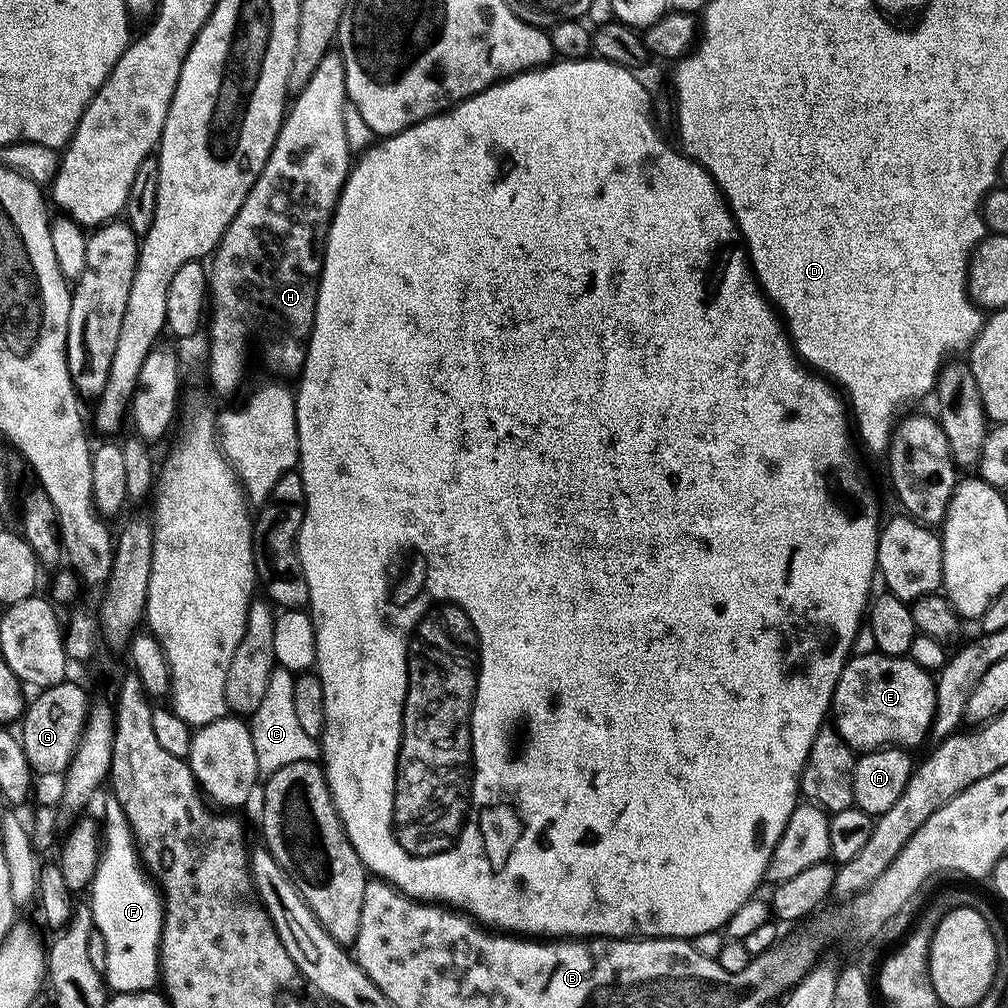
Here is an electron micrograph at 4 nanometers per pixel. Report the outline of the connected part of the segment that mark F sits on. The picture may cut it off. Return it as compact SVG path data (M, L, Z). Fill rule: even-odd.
M108 798L104 804L104 824L100 860L96 863L96 873L90 885L92 923L106 944L106 964L102 975L113 993L147 992L157 987L160 975L162 893L146 875L132 839L132 828L122 806L114 798Z

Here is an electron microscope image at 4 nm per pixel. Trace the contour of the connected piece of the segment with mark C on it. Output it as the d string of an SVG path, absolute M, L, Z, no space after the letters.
M276 666L272 669L264 698L250 722L259 773L269 776L291 762L311 759L314 740L302 730L295 715L293 673Z

